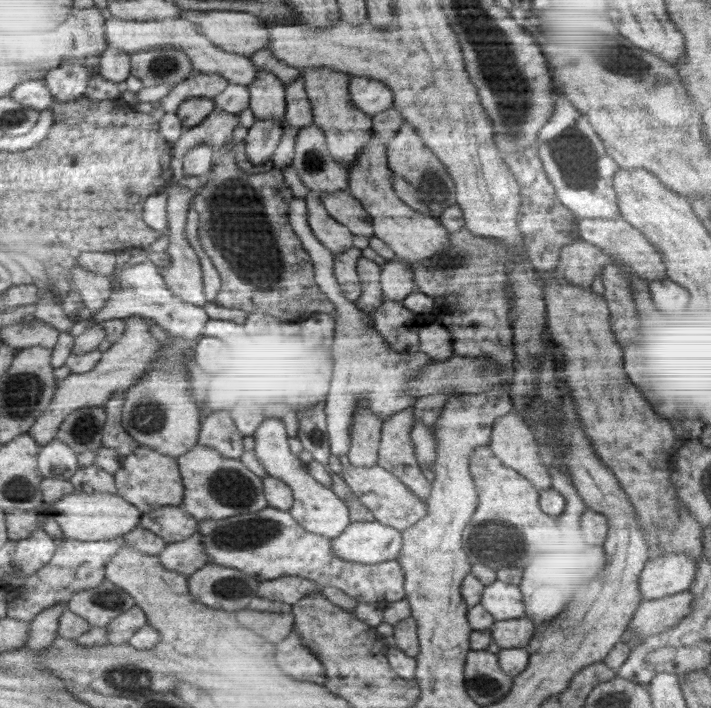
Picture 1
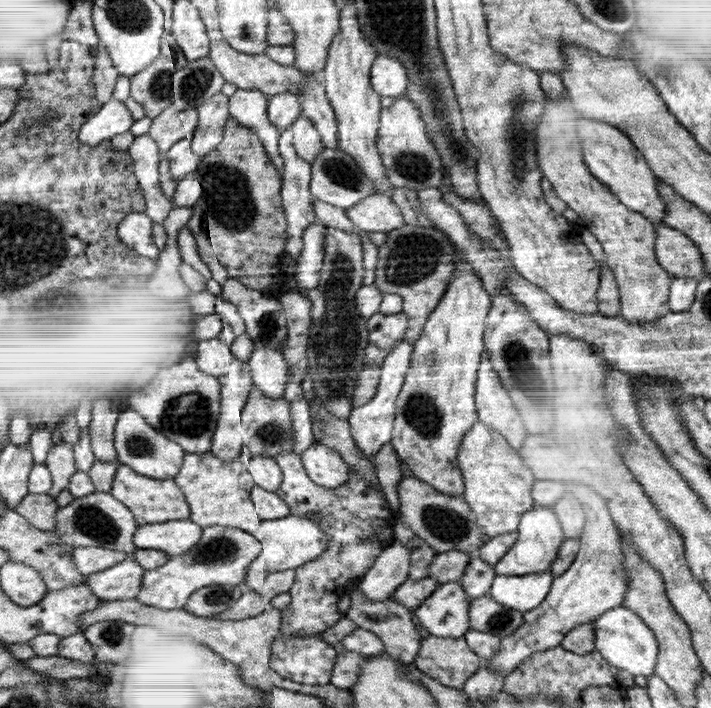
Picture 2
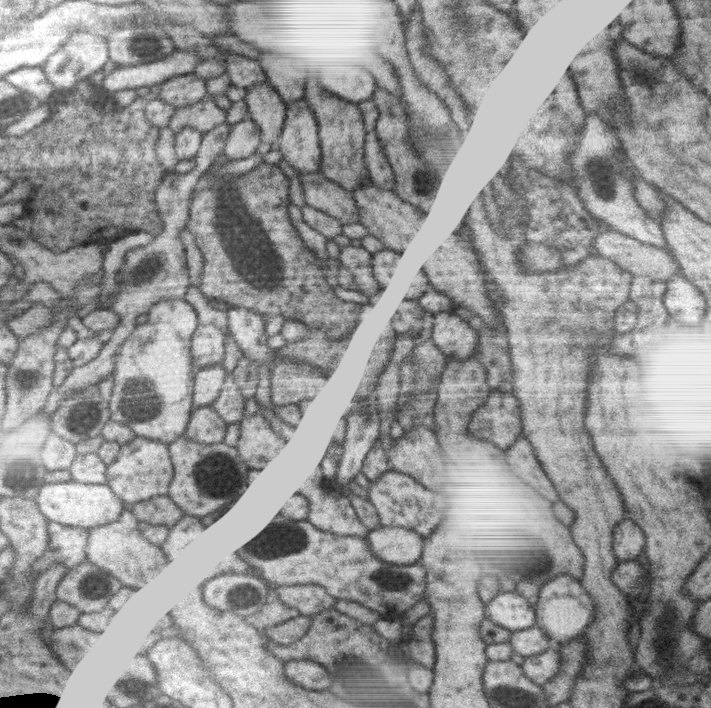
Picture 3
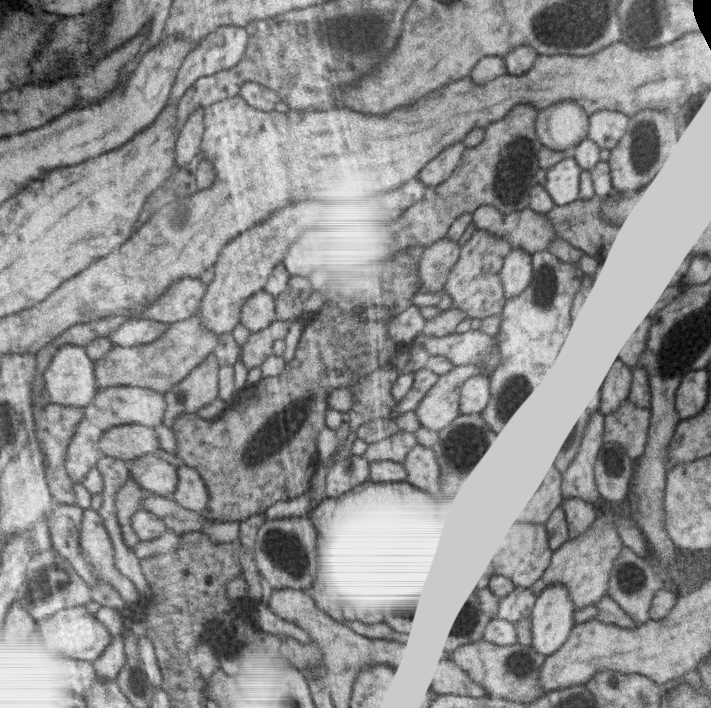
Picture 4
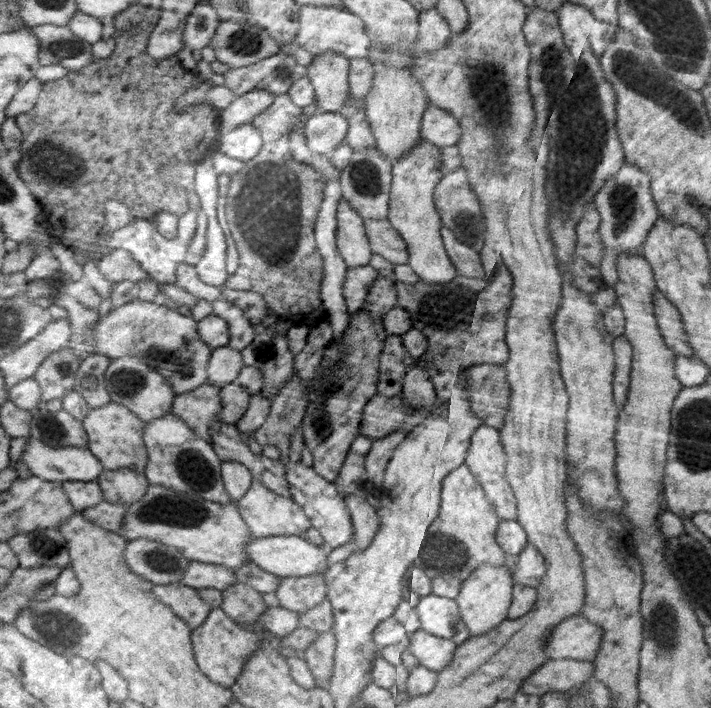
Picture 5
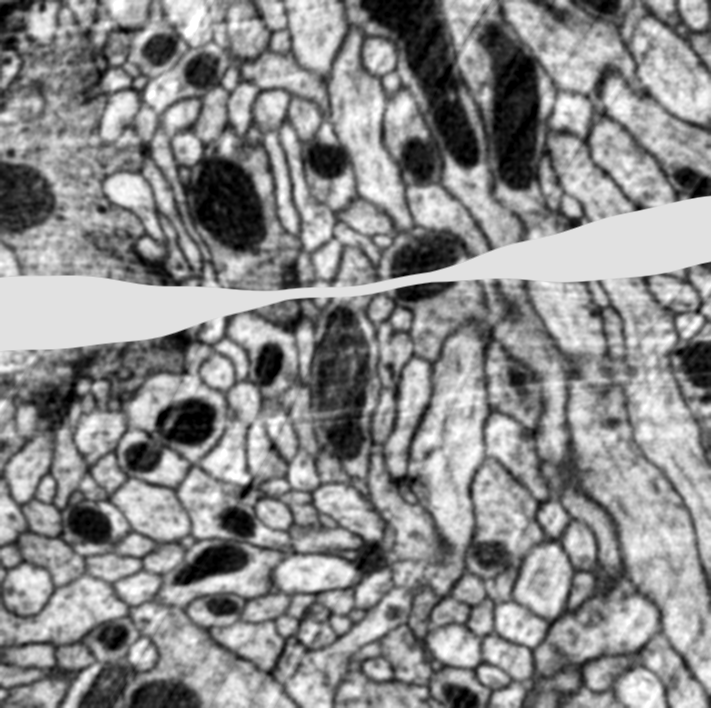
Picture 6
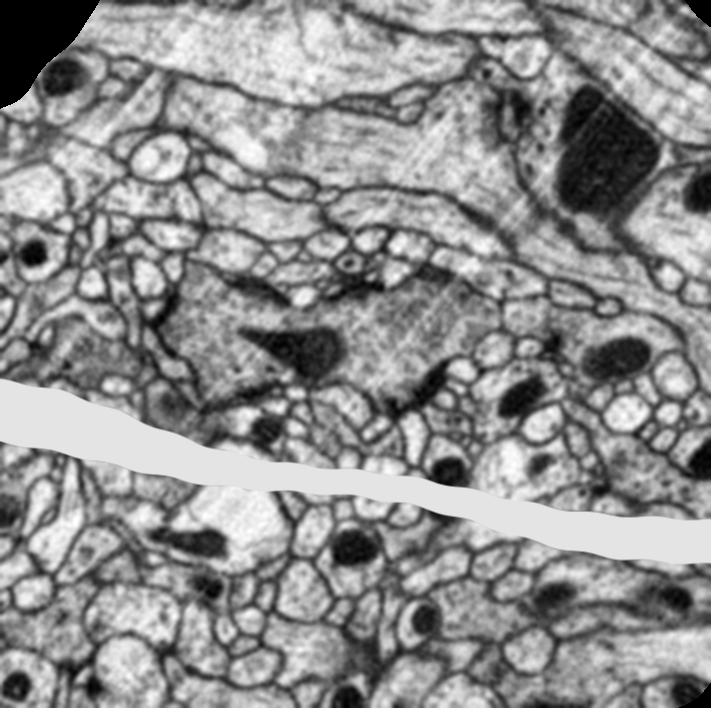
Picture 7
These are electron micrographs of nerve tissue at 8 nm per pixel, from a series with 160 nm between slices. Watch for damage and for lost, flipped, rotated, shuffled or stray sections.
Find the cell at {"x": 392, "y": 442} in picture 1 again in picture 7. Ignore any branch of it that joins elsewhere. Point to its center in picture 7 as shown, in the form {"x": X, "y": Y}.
{"x": 498, "y": 348}

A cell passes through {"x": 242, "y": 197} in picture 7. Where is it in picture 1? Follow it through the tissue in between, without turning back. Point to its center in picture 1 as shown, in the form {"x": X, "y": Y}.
{"x": 348, "y": 130}

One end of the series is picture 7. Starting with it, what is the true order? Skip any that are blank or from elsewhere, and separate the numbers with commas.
7, 4, 3, 1, 5, 6, 2

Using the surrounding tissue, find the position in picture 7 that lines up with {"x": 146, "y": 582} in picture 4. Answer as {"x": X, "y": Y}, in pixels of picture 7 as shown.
{"x": 56, "y": 322}

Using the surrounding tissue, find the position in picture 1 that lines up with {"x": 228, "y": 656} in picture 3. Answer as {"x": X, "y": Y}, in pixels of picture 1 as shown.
{"x": 215, "y": 647}

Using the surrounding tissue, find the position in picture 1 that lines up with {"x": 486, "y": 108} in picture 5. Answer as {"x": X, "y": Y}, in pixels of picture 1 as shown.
{"x": 415, "y": 64}

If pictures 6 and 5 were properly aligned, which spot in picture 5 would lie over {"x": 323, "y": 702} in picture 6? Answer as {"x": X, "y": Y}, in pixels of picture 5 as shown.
{"x": 226, "y": 683}

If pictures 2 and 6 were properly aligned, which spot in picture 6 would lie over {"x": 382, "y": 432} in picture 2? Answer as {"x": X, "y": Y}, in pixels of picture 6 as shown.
{"x": 387, "y": 470}

